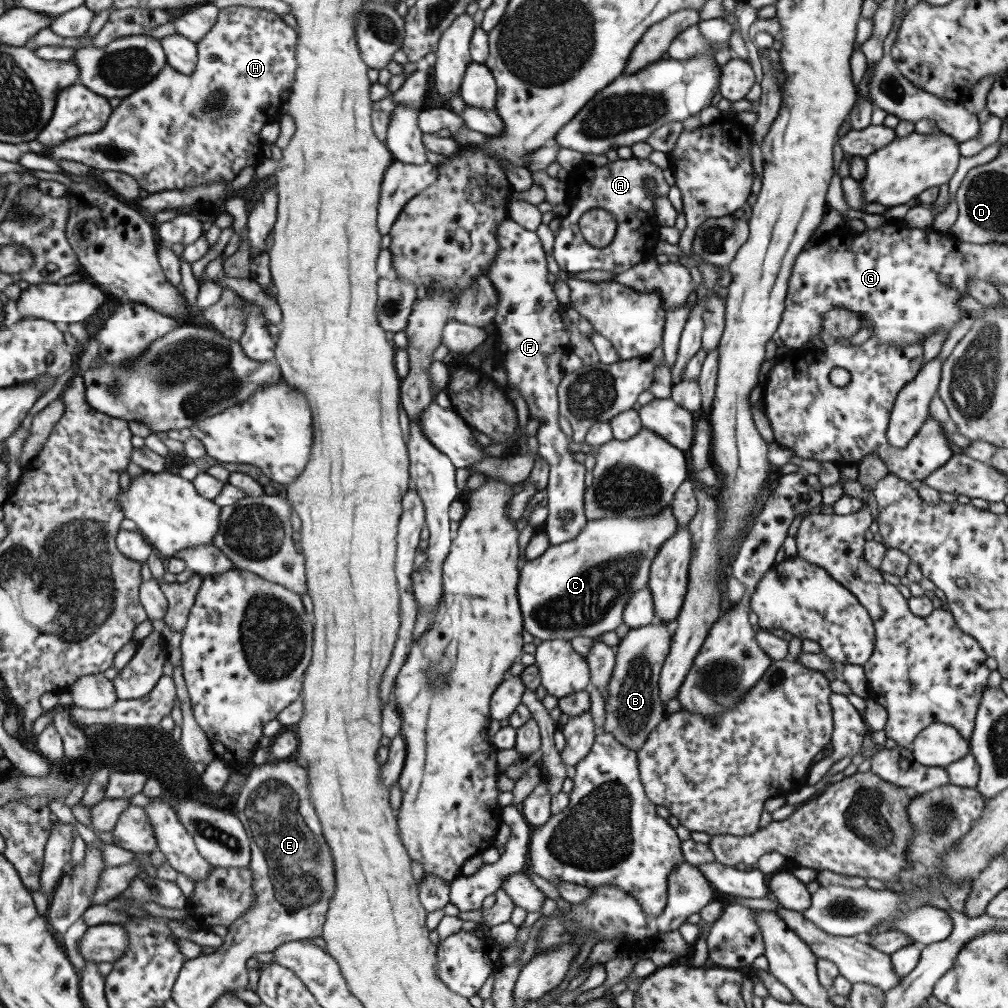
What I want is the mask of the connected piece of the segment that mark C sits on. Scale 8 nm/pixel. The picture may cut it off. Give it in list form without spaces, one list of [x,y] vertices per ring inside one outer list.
[[[671,504],[651,517],[610,517],[591,520],[571,540],[550,548],[534,560],[522,564],[517,593],[521,608],[524,632],[546,640],[568,640],[572,638],[595,638],[616,631],[623,624],[623,610],[633,592],[649,584],[651,564],[660,547],[677,531],[678,519]]]

